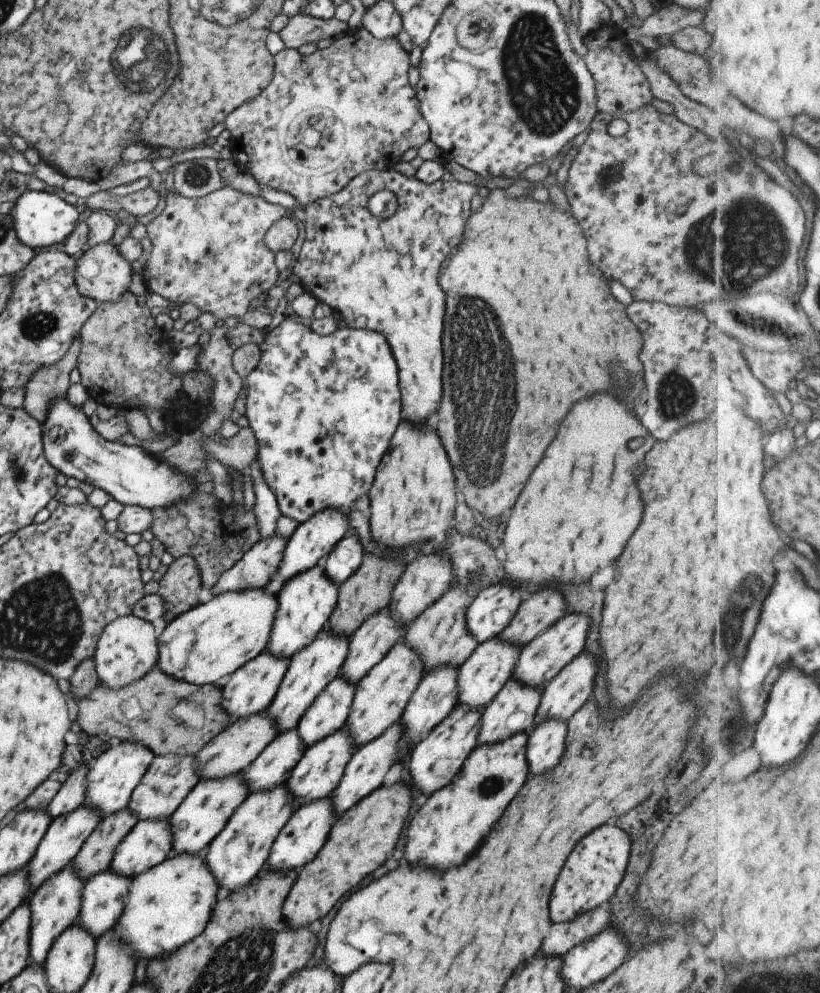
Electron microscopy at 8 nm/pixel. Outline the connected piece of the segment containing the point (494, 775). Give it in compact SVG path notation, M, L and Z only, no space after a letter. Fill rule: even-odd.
M517 733L491 746L476 746L453 780L427 797L407 826L405 860L409 864L447 870L451 866L459 866L477 850L485 834L527 778L527 735Z

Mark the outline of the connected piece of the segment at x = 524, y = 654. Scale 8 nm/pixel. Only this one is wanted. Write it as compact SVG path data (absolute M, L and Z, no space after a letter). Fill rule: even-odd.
M566 613L553 626L549 626L542 634L521 648L517 662L513 666L511 678L523 686L537 688L537 692L541 693L542 688L551 678L554 678L571 660L574 660L577 654L585 650L583 644L587 630L589 630L589 618L585 614Z

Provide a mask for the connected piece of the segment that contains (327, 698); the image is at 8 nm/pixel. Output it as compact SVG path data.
M337 675L321 694L307 706L297 722L297 736L305 748L344 727L353 699L355 685Z

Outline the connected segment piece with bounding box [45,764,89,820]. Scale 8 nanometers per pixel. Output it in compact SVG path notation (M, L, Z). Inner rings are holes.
M79 764L73 772L69 772L69 776L59 786L57 794L51 798L51 802L45 810L49 820L63 816L81 805L83 798L85 798L85 776L88 768L85 764Z

